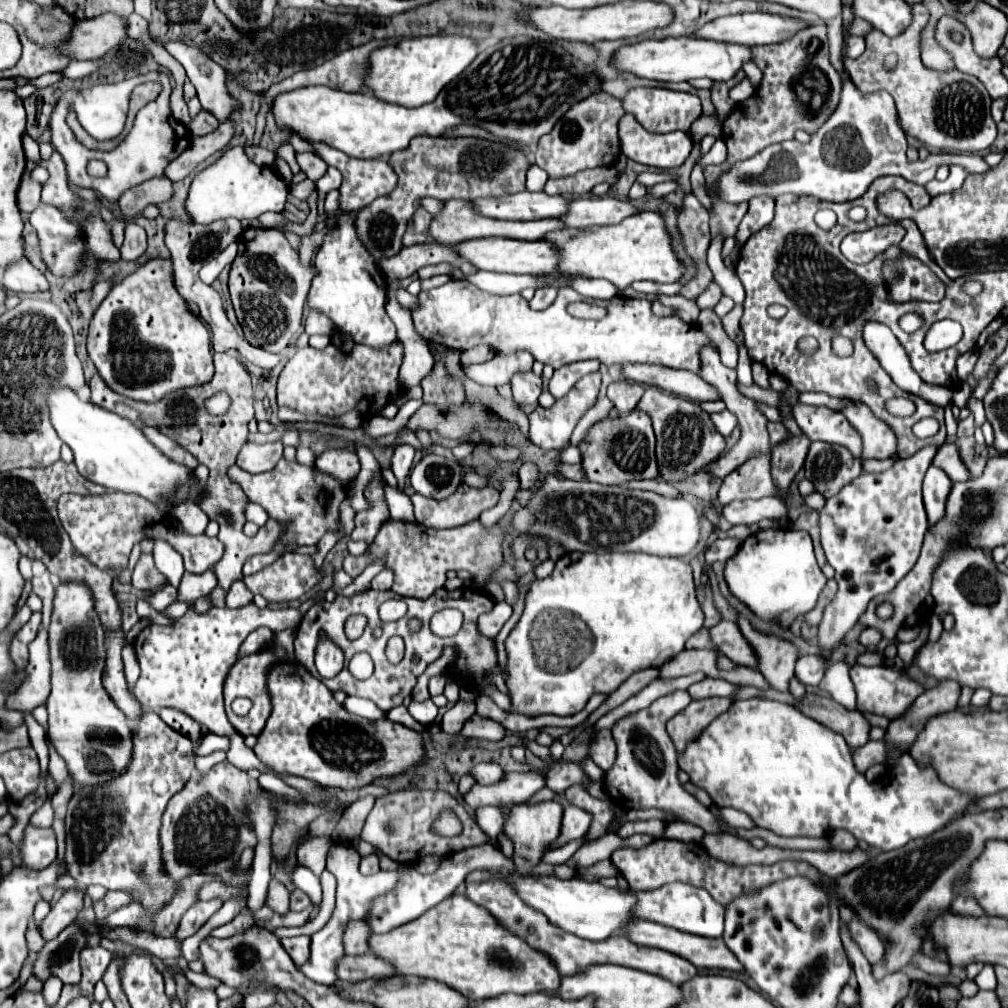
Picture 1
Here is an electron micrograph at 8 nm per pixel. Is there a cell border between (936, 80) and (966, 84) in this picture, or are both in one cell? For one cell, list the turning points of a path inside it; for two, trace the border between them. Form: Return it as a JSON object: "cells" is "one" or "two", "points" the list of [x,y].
{"cells":"one","points":[[940,94],[960,88]]}

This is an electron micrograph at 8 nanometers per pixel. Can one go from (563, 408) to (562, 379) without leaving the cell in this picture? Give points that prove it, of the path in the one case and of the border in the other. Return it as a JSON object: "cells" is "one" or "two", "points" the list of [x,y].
{"cells":"two","points":[[557,400],[565,397],[582,377],[590,373],[599,372]]}

